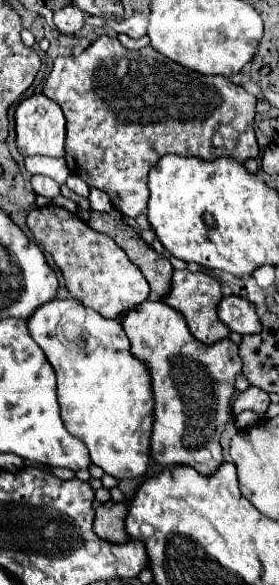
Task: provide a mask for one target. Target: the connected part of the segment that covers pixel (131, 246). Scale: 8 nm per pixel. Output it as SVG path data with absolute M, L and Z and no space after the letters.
M92 210L92 212L90 212L90 218L88 218L88 226L94 228L96 232L108 234L108 236L128 254L128 258L140 268L140 272L144 274L144 278L146 278L148 284L150 284L150 300L162 300L162 296L168 294L168 290L170 290L170 280L172 280L172 272L174 272L172 264L168 262L168 258L156 254L156 252L142 240L140 234L138 234L130 224L126 224L126 220L122 218L120 212L112 210L112 212L108 212L108 214L102 214L102 212L94 212L94 210Z

